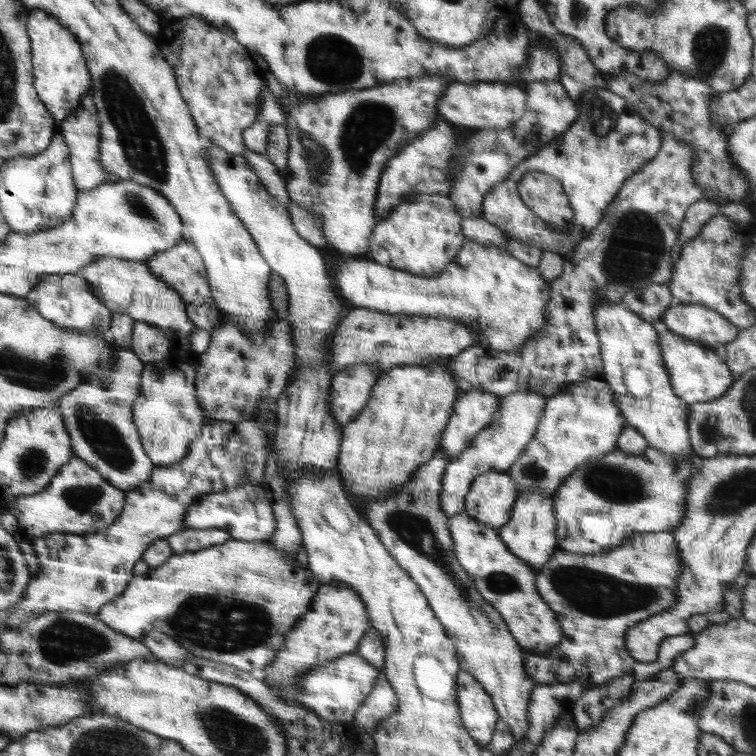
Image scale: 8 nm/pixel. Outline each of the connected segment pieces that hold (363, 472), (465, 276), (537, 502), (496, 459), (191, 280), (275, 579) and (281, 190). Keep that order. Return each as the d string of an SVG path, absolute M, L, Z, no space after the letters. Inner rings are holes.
M440 357L425 365L400 365L390 367L387 371L384 371L378 376L378 382L376 382L376 386L374 386L366 406L361 408L361 412L358 413L358 416L352 422L349 422L342 427L343 437L339 450L337 469L342 476L340 478L344 479L346 488L348 488L355 497L358 495L360 501L374 500L378 497L389 497L392 493L397 493L397 490L401 489L405 482L408 482L410 478L412 478L412 475L416 470L418 470L426 461L429 461L440 447L439 442L441 441L443 430L446 428L447 422L452 414L455 400L459 396L459 392L456 390L456 384L454 384L454 380L452 380L453 374L449 371L449 359L449 357Z
M465 240L454 261L434 278L420 278L402 270L382 266L367 255L364 260L338 262L331 268L331 272L340 297L352 308L368 308L390 315L423 315L458 321L466 327L472 327L481 336L479 346L506 352L518 352L539 330L543 330L545 309L550 300L550 285L541 278L536 267L526 266L500 248L484 247L472 240Z
M545 490L523 492L514 503L511 519L497 533L514 556L521 558L532 570L539 572L550 557L559 550L553 496L547 496Z
M536 391L513 393L499 398L498 412L492 422L478 432L470 446L457 454L457 458L447 461L440 491L440 506L446 516L451 517L465 510L466 494L477 476L491 470L506 471L518 460L533 439L547 400Z
M178 241L172 249L157 253L152 259L145 262L150 274L154 274L158 280L176 290L186 303L188 319L199 328L212 332L218 328L221 322L220 309L213 299L208 286L206 269L199 252L194 244L188 241Z
M231 538L229 541L211 545L197 551L170 555L160 566L150 568L143 577L134 576L133 580L128 582L128 588L126 588L124 593L112 598L108 605L105 605L100 612L94 615L97 615L101 622L107 624L112 630L125 634L136 642L143 643L143 638L153 628L157 628L160 632L167 634L172 640L177 641L178 646L182 646L189 655L194 654L206 660L235 666L240 670L245 670L259 676L263 668L272 664L274 658L277 657L277 652L285 644L285 634L293 629L293 626L297 624L298 618L303 617L303 614L310 610L310 603L313 601L314 595L321 585L309 567L304 569L296 566L296 563L299 562L295 559L295 556L291 556L287 552L281 552L281 550L276 550L266 541L245 541Z
M251 150L248 158L251 169L261 180L266 192L274 196L278 204L288 210L290 198L287 193L287 185L279 173L279 168L269 161L267 154L258 154Z

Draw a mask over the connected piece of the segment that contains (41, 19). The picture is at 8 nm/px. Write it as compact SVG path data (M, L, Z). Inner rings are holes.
M34 9L26 23L29 38L34 38L34 70L38 70L38 92L42 102L54 110L53 118L60 126L69 114L79 108L81 100L90 93L92 78L89 74L88 60L76 35L62 25L45 10Z

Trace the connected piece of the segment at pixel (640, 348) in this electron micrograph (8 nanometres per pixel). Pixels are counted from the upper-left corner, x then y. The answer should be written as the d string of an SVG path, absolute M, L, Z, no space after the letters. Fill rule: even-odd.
M604 301L596 305L594 323L600 343L601 359L603 362L603 376L610 389L614 391L614 400L625 418L628 427L635 428L646 439L647 445L661 450L669 456L695 455L689 439L688 413L689 404L674 395L669 374L665 369L665 362L658 341L658 333L652 325L640 319L634 312L629 311L618 303Z

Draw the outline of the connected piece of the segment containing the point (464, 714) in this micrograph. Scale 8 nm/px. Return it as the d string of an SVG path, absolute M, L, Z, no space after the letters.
M466 671L458 673L456 682L462 725L480 748L489 748L500 719L493 700L473 675Z

